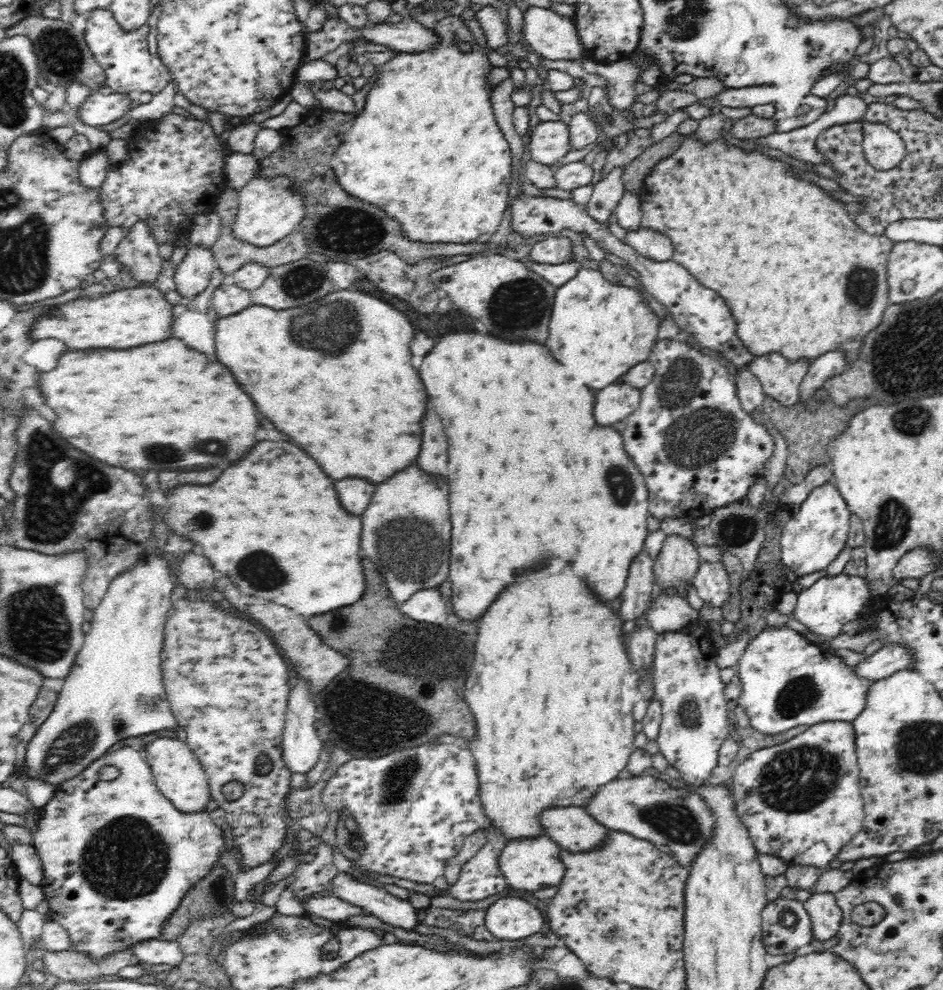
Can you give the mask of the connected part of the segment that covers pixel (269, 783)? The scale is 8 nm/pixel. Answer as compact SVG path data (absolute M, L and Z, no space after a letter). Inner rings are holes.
M178 598L174 600L172 608L170 608L169 619L166 622L165 643L162 648L162 670L164 670L164 684L166 684L166 694L168 694L168 702L170 708L176 716L176 720L182 724L182 728L186 730L186 742L190 744L190 748L194 748L194 754L198 756L198 760L202 762L206 777L208 778L209 791L211 797L218 801L220 808L226 812L226 820L230 826L230 832L234 837L235 844L240 850L239 868L242 872L250 872L254 868L260 866L268 866L268 864L278 864L278 854L280 850L286 846L288 842L288 828L290 828L290 818L292 818L289 808L289 795L292 792L292 773L290 765L286 763L285 752L282 750L282 728L284 728L284 714L286 714L286 702L290 696L290 666L288 660L278 652L278 646L274 644L274 640L264 634L256 624L252 624L252 620L248 618L240 618L236 612L220 606L220 602L216 604L213 599L209 598ZM230 782L242 783L244 794L241 799L229 802L224 798L223 790L226 784Z

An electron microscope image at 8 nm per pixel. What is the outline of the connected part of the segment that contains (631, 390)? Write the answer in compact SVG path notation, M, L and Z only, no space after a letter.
M626 382L622 384L612 384L608 388L604 388L598 394L598 406L596 406L596 418L600 424L622 425L624 420L633 412L639 409L641 400L641 389L636 388Z

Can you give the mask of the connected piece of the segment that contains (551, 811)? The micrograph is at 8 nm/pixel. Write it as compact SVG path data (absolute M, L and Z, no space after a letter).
M548 806L538 812L542 834L556 845L574 852L592 848L602 840L606 828L592 820L580 806Z

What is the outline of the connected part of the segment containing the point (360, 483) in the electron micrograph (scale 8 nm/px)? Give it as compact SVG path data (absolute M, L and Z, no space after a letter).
M348 476L348 478L340 478L336 480L336 488L340 492L342 502L346 504L346 508L350 508L352 512L362 514L374 494L374 482L362 476Z

